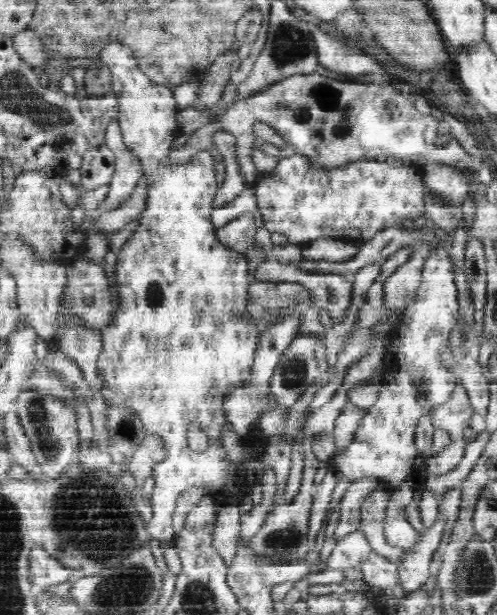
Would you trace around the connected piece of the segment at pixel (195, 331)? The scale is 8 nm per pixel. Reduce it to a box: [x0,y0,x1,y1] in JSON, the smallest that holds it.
[58,41,314,544]

